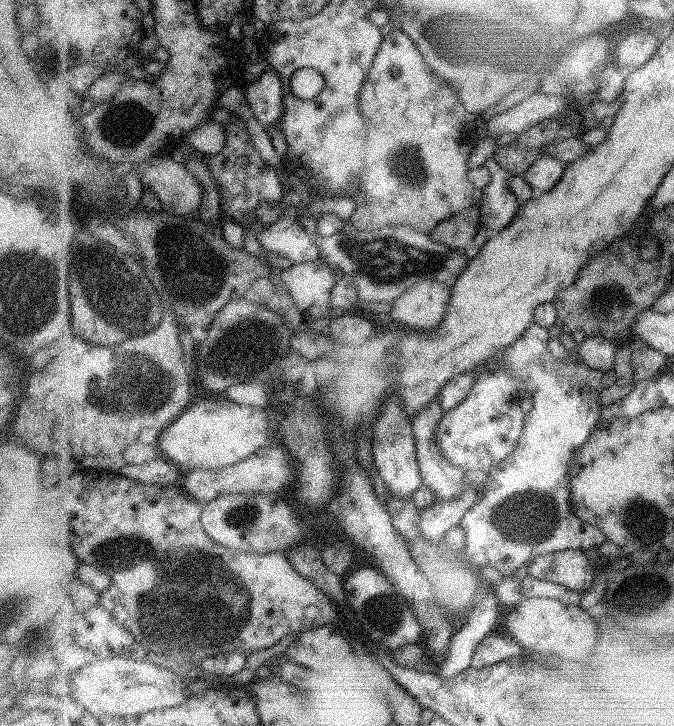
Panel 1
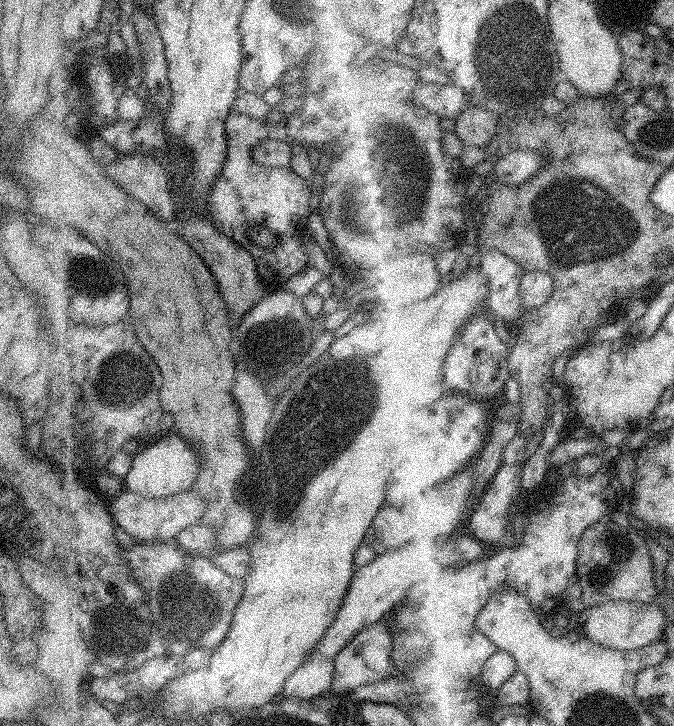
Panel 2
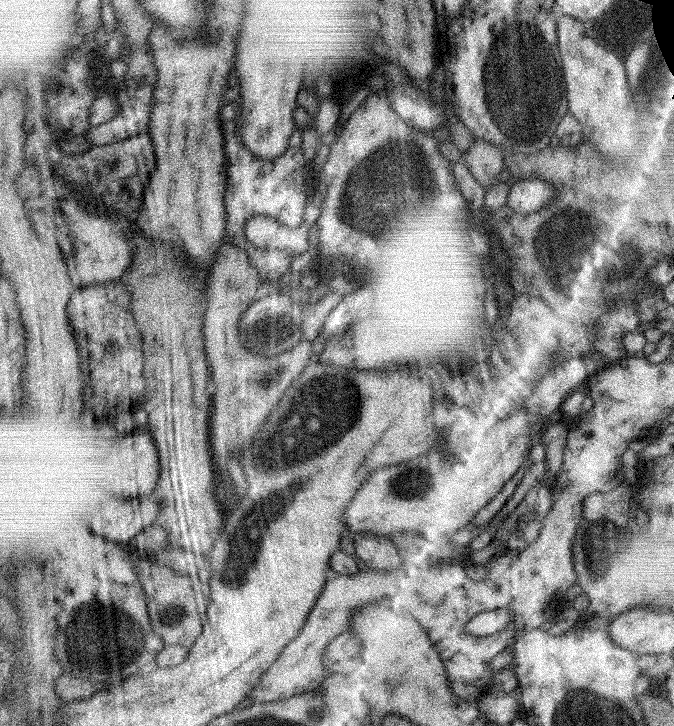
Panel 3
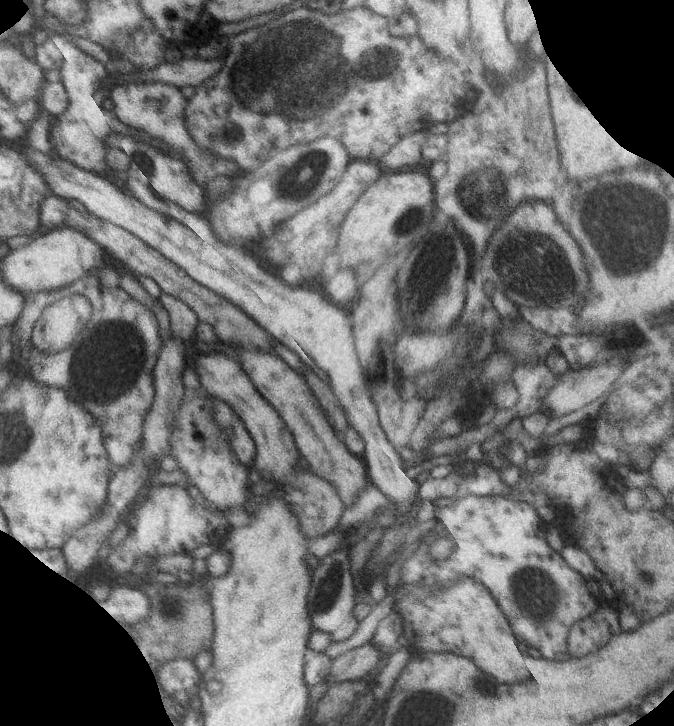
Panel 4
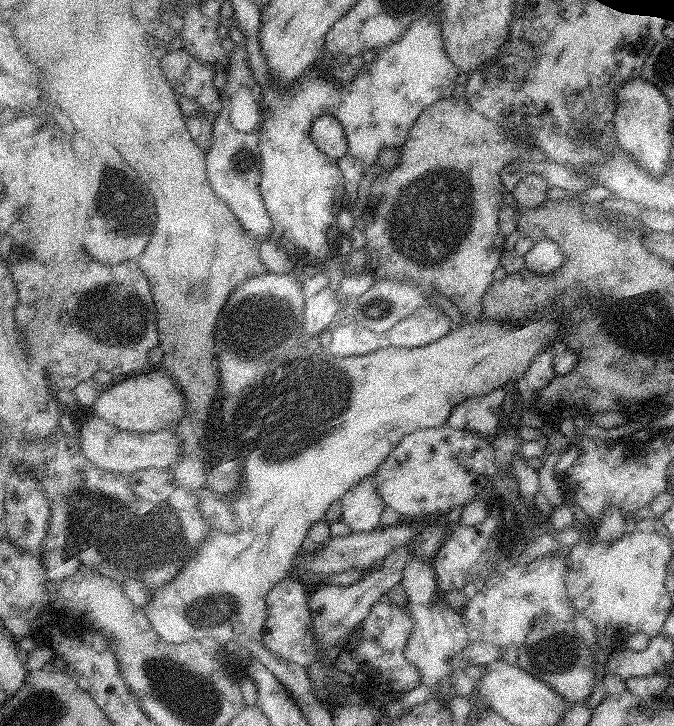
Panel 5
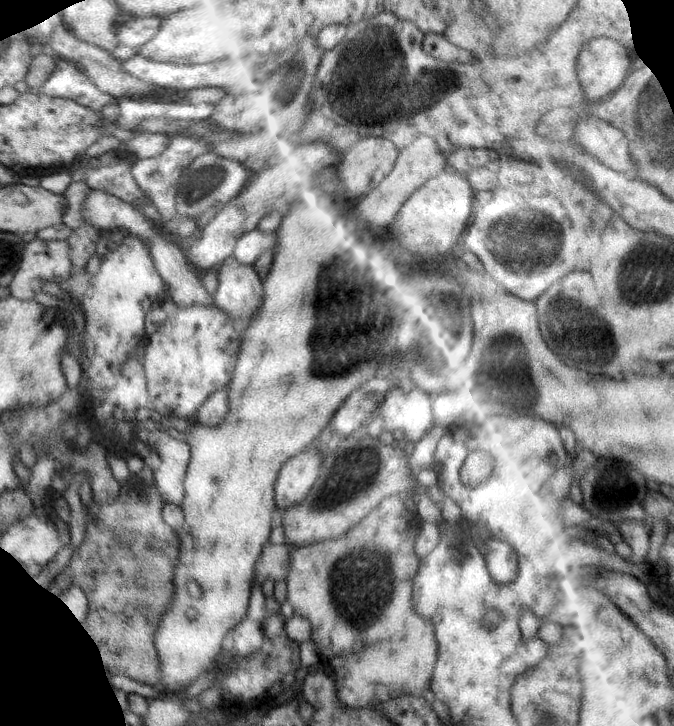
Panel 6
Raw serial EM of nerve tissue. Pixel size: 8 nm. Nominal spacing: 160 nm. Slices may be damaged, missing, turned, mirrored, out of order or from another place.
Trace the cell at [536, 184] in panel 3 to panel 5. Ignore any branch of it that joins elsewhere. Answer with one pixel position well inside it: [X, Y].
[548, 258]

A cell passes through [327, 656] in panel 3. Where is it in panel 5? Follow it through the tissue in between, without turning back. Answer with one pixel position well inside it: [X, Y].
[290, 634]

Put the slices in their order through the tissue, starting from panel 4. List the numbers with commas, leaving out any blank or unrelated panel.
4, 1, 6, 5, 2, 3

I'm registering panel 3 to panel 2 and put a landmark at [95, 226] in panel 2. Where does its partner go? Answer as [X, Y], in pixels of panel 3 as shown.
[85, 213]

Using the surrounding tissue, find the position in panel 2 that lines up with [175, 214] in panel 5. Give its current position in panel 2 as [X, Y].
[150, 273]

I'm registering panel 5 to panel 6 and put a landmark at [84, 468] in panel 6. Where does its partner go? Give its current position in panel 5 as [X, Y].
[608, 446]

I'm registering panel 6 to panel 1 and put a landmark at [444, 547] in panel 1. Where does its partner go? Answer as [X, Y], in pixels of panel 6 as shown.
[177, 244]

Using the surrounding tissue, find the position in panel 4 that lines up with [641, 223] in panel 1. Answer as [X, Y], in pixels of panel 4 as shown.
[195, 694]

